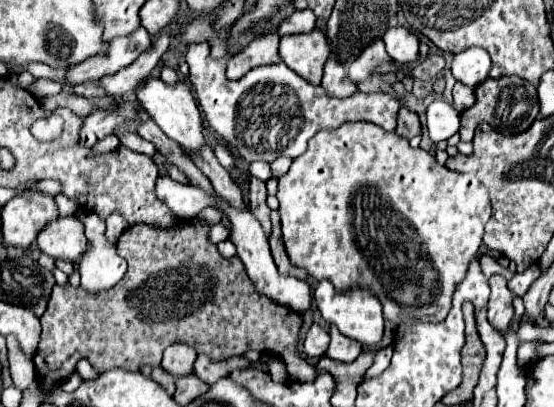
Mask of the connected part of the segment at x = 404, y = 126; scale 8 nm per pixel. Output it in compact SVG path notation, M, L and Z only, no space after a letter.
M402 106L400 112L398 112L398 124L396 124L395 132L400 137L408 140L414 136L421 135L422 127L418 114L412 112L410 108Z

